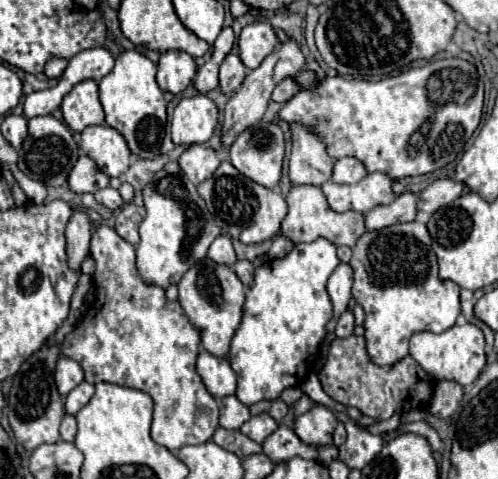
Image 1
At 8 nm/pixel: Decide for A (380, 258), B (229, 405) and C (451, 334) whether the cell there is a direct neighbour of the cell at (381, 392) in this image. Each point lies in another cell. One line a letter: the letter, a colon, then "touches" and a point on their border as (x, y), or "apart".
A: touches (378, 363)
B: apart
C: touches (421, 367)

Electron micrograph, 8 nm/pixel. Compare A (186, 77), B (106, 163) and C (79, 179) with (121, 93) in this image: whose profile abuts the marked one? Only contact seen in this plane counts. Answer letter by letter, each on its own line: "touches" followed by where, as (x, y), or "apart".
A: touches (156, 81)
B: touches (121, 135)
C: apart

